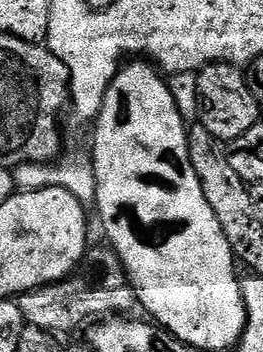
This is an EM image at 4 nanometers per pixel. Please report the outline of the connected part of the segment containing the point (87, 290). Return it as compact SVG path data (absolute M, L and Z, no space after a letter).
M113 247L105 248L87 248L82 264L62 281L18 294L16 300L27 325L63 335L73 329L81 330L99 319L129 314L129 309L136 305L134 287L130 284L124 263L118 258L118 252Z

